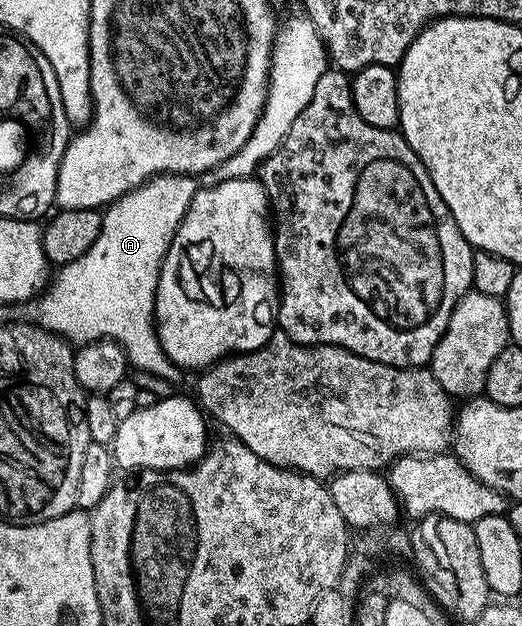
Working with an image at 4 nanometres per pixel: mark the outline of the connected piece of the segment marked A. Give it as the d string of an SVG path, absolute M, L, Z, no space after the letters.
M160 174L143 182L134 190L129 190L122 198L111 202L102 214L100 236L96 244L76 260L72 260L57 271L58 275L49 279L48 285L40 297L33 303L34 318L37 325L53 334L60 334L71 344L85 344L109 340L117 342L126 354L131 367L143 370L162 382L178 382L184 377L181 366L177 366L164 352L158 339L156 319L154 317L154 297L158 291L158 277L162 271L162 262L170 247L170 241L182 217L188 212L190 201L199 190L197 177L188 174Z

